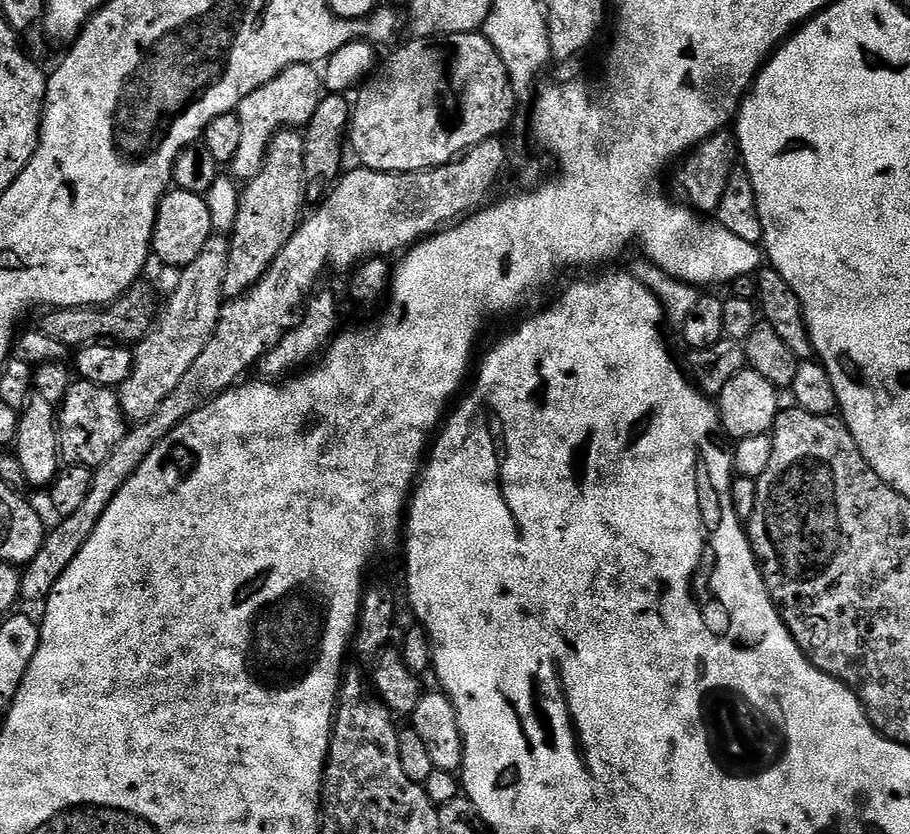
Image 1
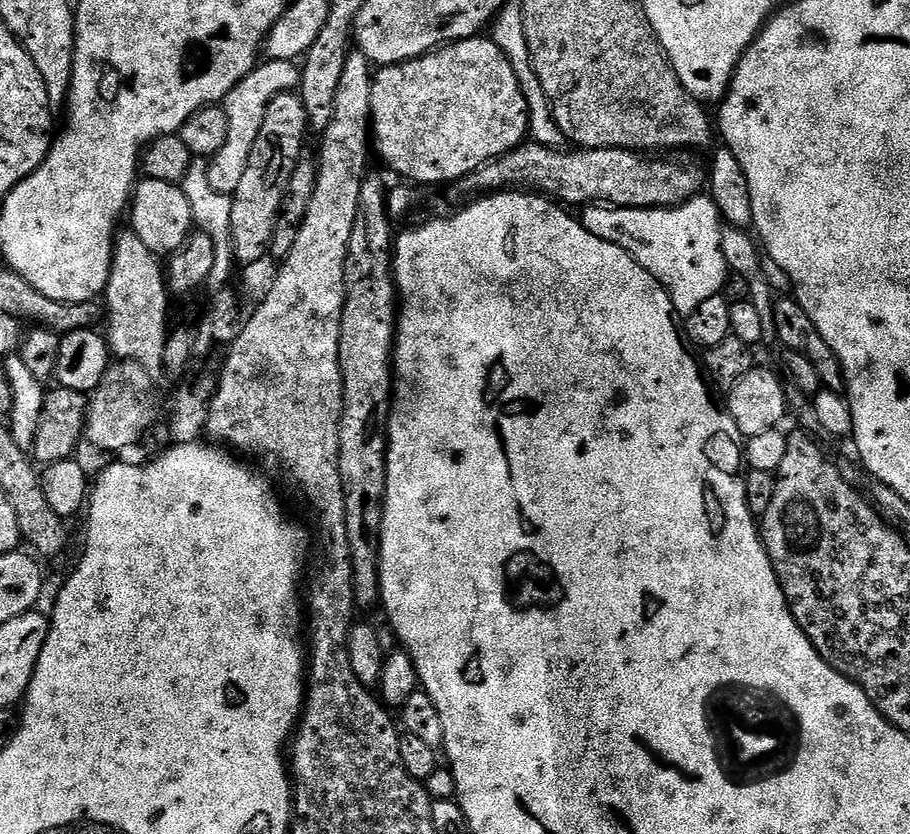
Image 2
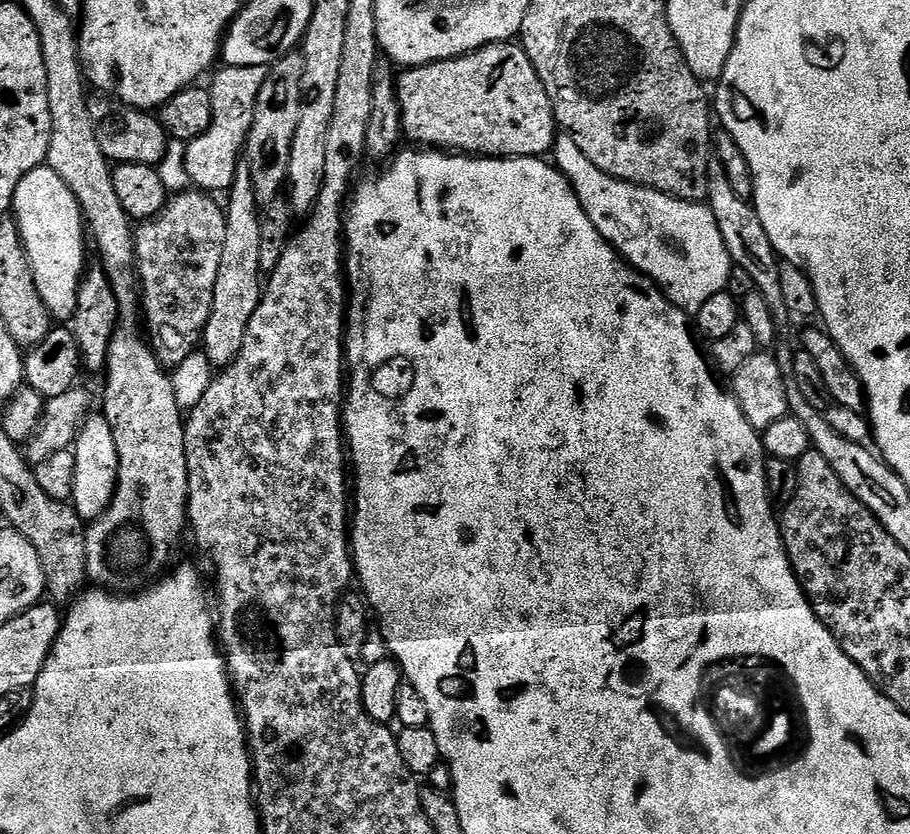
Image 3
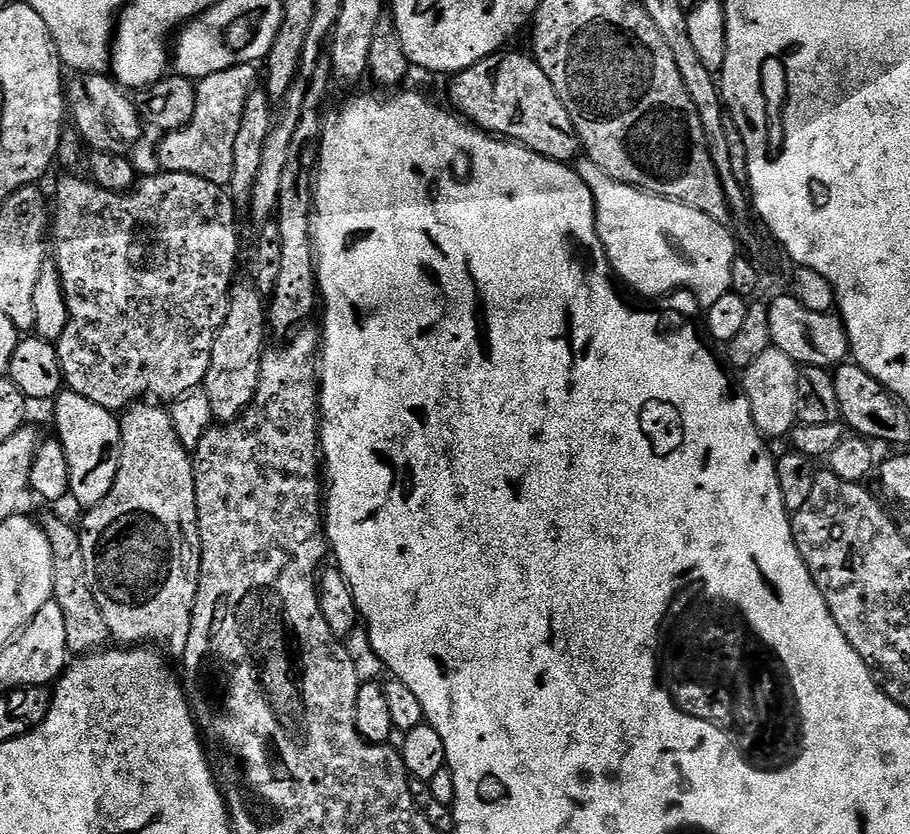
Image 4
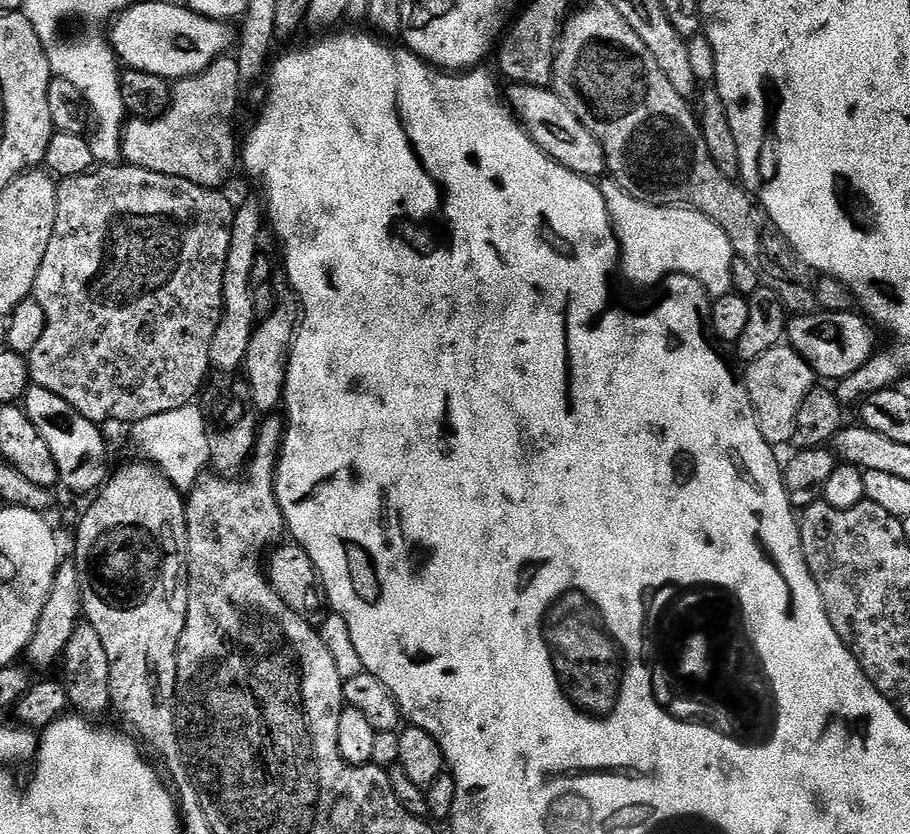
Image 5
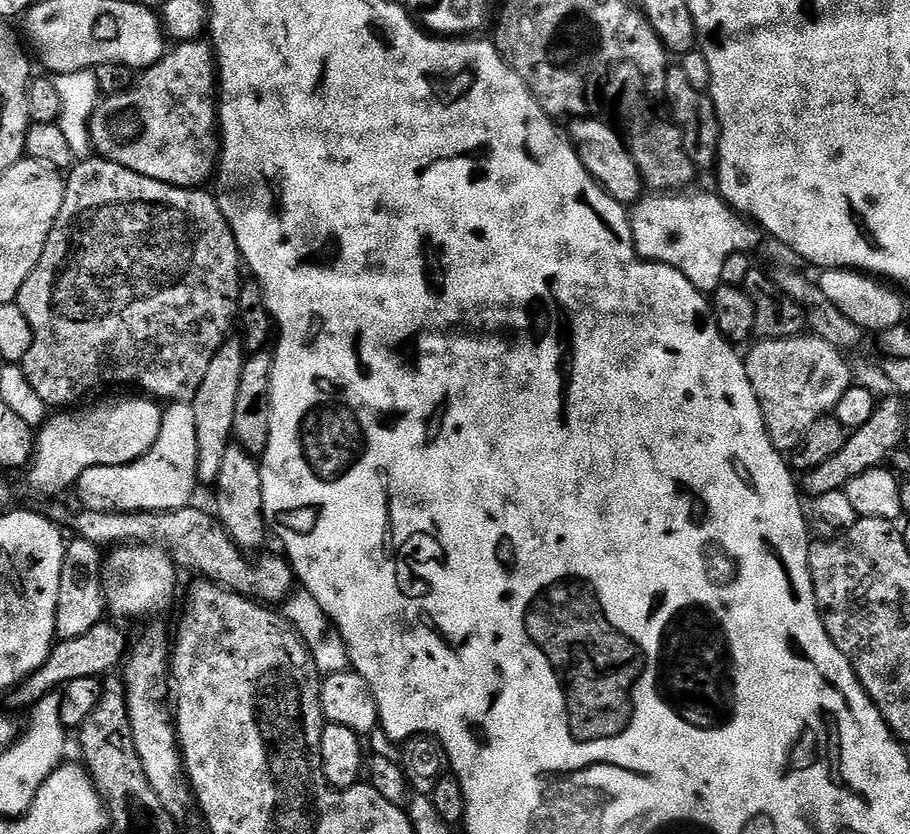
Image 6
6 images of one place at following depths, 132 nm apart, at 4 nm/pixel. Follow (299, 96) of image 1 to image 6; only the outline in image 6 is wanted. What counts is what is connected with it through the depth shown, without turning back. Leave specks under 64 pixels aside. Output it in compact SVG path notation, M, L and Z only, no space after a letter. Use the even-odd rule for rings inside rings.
M207 39L182 40L175 46L169 47L164 56L157 64L152 64L143 69L135 77L131 88L125 92L119 92L113 96L104 96L96 106L96 113L92 116L92 121L88 124L88 129L92 135L92 147L97 157L118 162L118 166L126 166L146 178L154 178L158 182L173 184L179 188L200 188L213 179L218 171L220 163L220 129L218 127L218 69L216 66L216 50Z

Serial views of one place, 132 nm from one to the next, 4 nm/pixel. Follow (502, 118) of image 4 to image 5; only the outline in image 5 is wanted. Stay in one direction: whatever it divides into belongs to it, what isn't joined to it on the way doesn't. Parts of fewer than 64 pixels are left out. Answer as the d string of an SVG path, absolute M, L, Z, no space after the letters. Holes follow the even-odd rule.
M512 84L507 89L506 100L515 117L520 121L529 138L552 160L558 161L579 176L600 178L607 173L608 163L604 157L602 146L586 126L570 110L570 106L551 87L535 88L529 84Z

